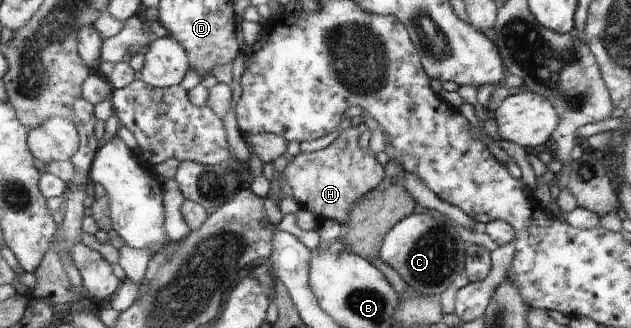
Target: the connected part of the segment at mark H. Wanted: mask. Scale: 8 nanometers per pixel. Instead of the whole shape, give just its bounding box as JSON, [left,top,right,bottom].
[281,129,383,226]

